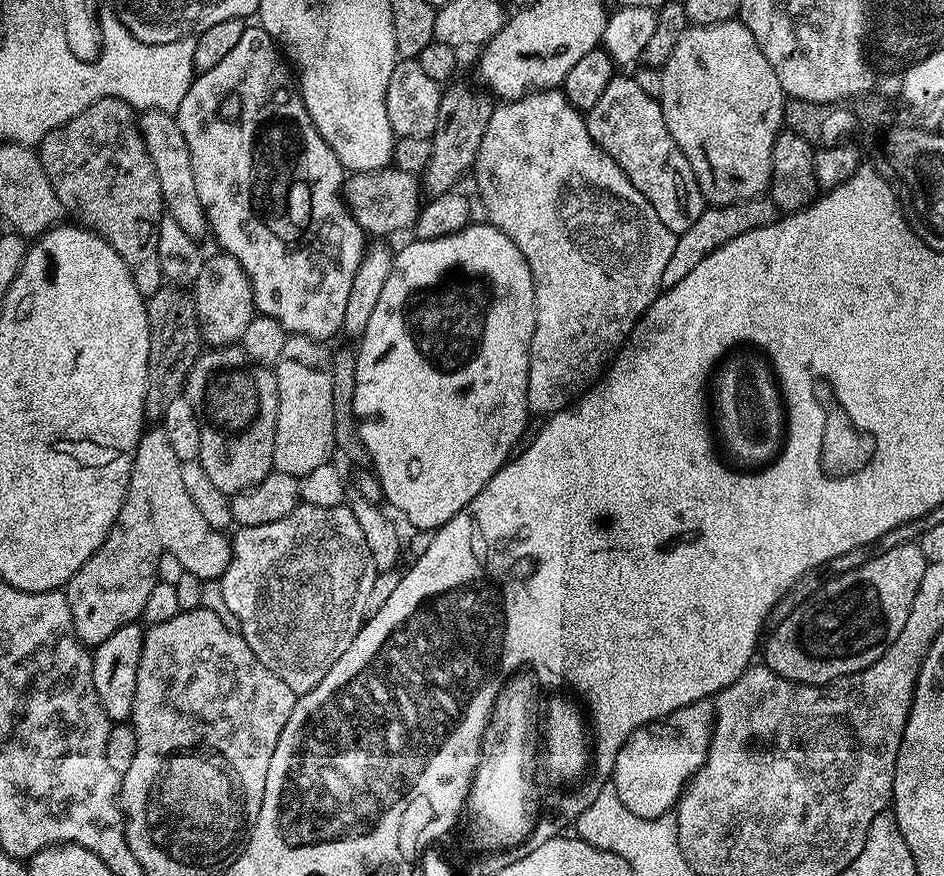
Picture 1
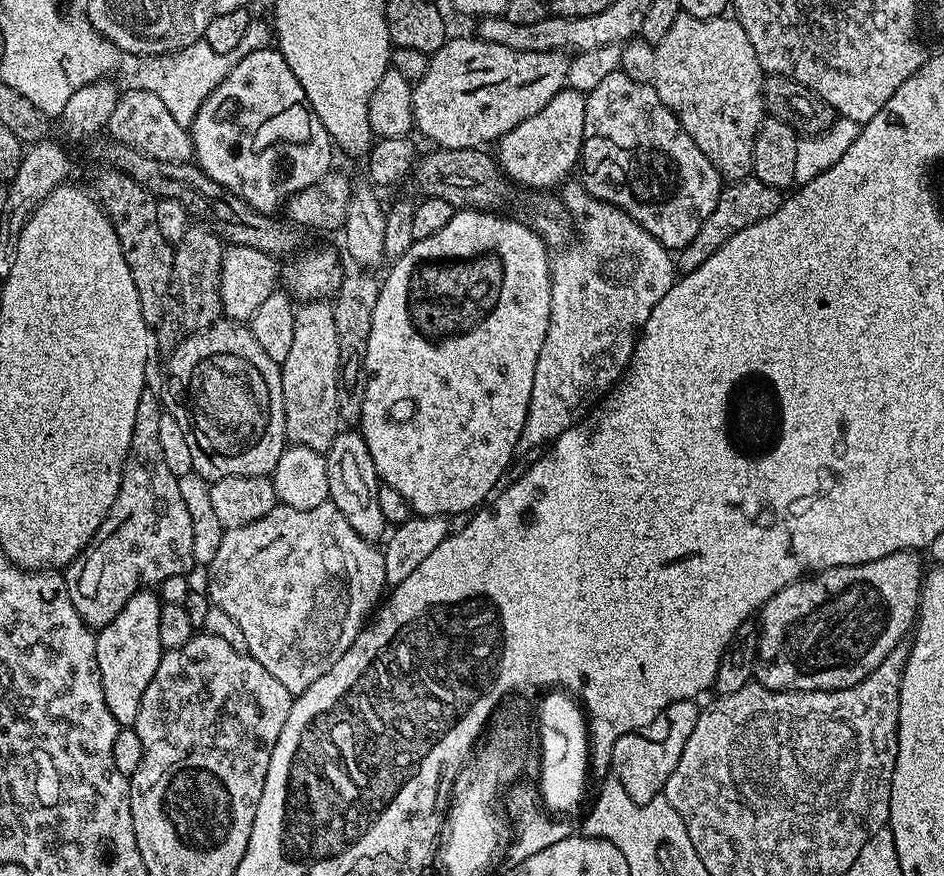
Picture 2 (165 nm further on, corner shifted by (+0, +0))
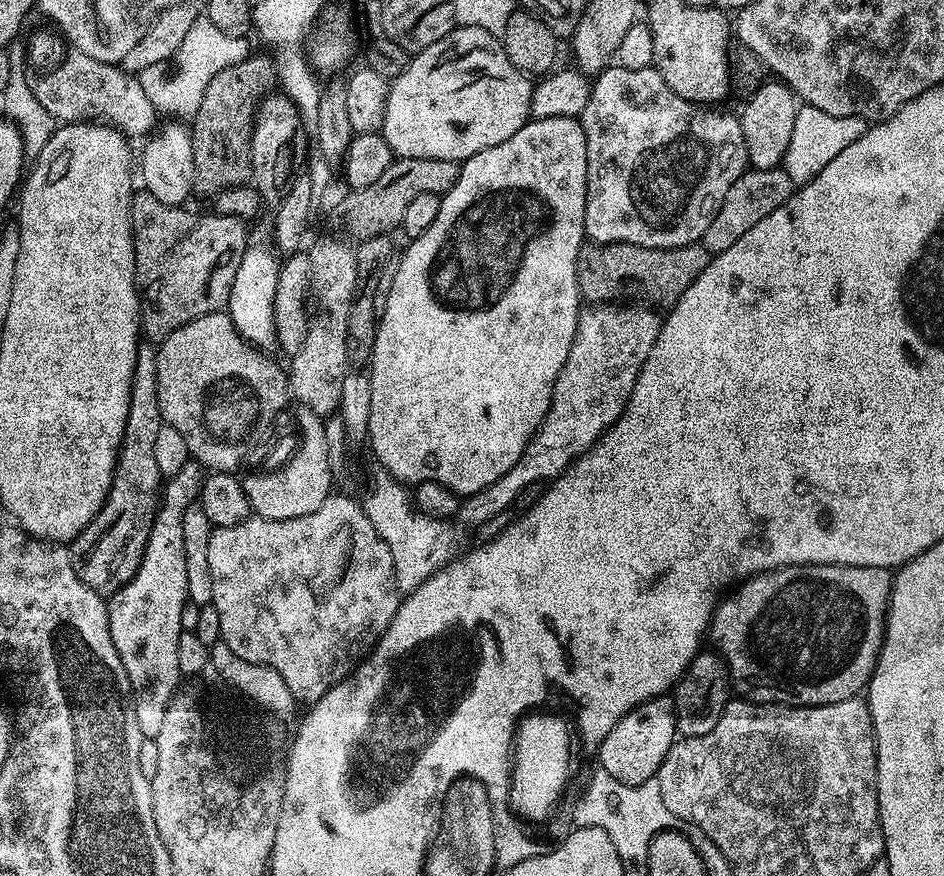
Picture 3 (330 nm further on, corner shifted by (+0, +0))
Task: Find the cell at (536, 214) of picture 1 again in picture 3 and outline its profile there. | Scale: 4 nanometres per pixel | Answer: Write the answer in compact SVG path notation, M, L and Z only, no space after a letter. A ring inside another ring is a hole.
M616 302L598 304L581 311L566 366L562 366L558 382L554 382L550 410L536 437L526 446L522 458L518 458L498 482L478 490L461 503L455 515L457 521L461 520L468 528L490 523L508 507L511 509L527 487L555 480L583 452L600 441L601 434L624 412L638 374L658 338L662 320L655 314L651 307L636 302L627 306Z

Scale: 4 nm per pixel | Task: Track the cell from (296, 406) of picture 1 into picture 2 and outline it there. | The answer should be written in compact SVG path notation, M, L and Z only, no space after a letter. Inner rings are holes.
M309 299L296 310L294 339L286 353L286 362L280 365L284 413L286 414L286 437L291 443L310 446L310 450L327 453L334 438L342 431L338 410L338 333L334 330L334 310L327 299Z

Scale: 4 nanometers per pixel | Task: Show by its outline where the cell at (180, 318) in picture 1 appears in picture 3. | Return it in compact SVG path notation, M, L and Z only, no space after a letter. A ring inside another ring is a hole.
M250 54L242 62L234 62L234 66L226 66L226 70L218 70L218 74L210 78L210 86L206 86L206 94L202 94L202 106L198 106L190 120L197 197L215 198L222 190L237 188L253 179L252 134L258 109L265 103L264 95L277 84L275 62L268 54Z

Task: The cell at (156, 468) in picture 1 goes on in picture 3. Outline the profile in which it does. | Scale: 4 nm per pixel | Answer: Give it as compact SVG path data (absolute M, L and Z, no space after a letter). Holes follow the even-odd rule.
M144 342L136 352L130 410L120 443L120 454L116 458L116 473L108 491L108 501L92 519L90 526L86 526L86 530L82 530L82 534L78 534L70 544L74 574L78 574L86 586L105 598L111 597L113 592L134 578L150 538L156 507L160 505L162 477L158 461L154 458L154 438L158 438L162 423L158 406L156 349L155 343Z

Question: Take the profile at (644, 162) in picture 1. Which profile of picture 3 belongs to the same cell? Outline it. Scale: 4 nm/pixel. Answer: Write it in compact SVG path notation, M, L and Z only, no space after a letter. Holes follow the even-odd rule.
M609 66L591 85L590 102L578 117L586 134L588 167L585 237L596 246L633 244L647 248L681 248L703 241L706 226L714 222L714 214L718 214L730 186L749 167L739 119L674 94L655 66L642 70Z

